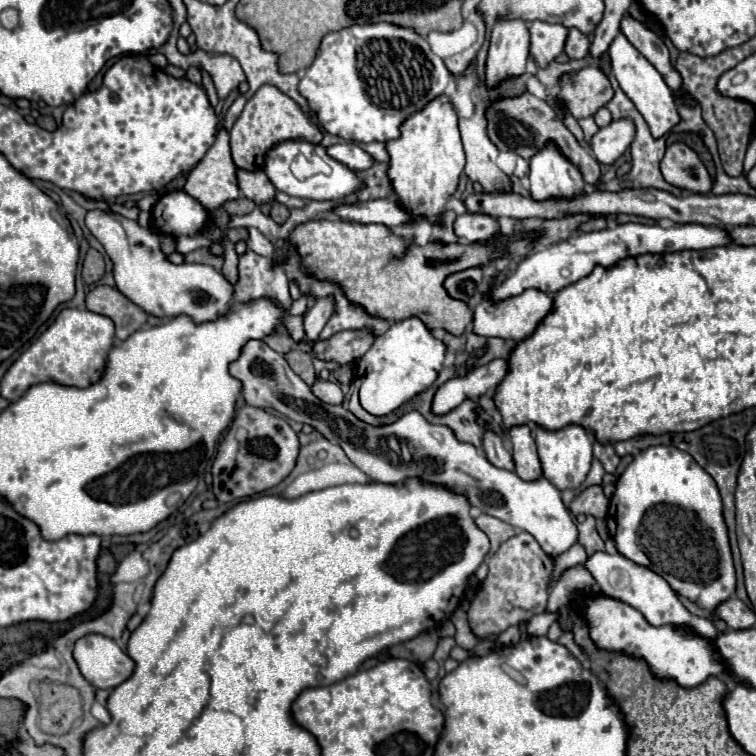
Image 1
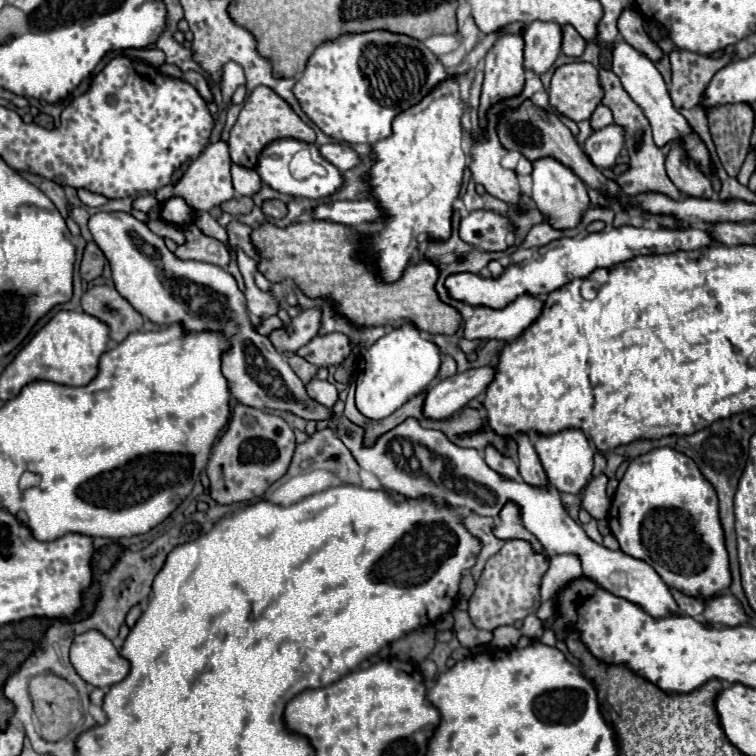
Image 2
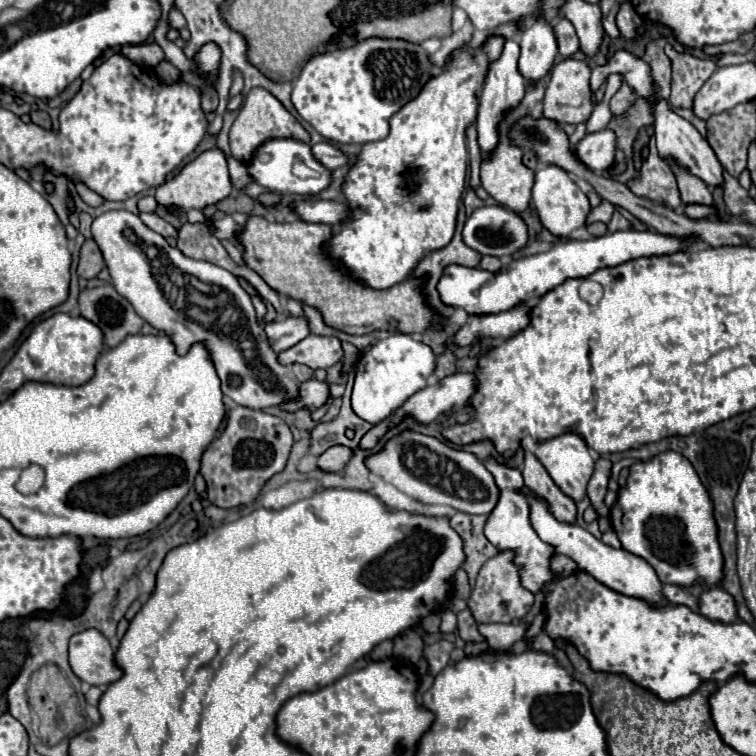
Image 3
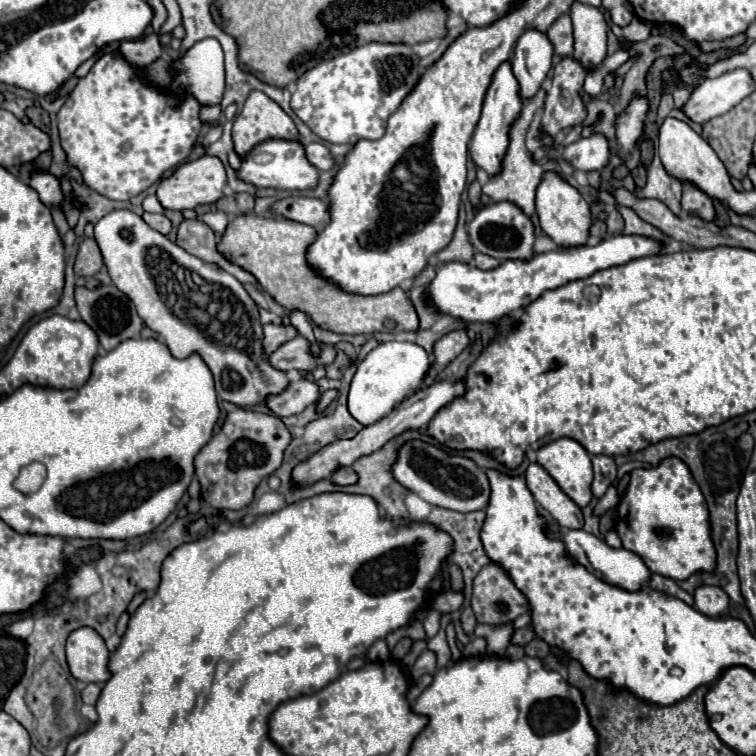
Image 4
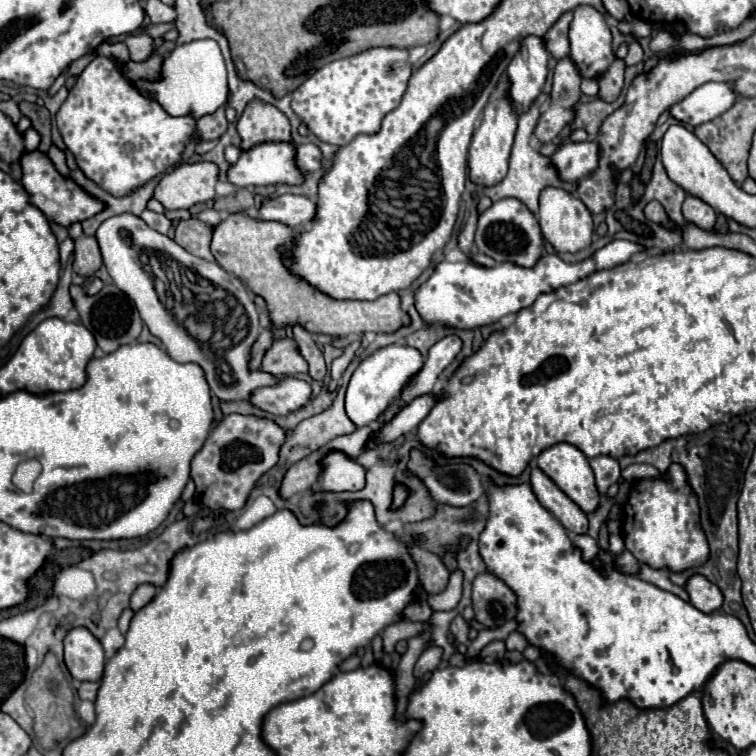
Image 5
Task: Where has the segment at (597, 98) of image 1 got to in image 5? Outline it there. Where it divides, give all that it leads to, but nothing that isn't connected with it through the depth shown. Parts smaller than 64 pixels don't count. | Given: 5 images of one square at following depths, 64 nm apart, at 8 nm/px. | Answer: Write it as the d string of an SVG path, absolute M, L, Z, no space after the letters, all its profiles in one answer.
M570 58L558 60L554 68L554 84L552 84L552 102L550 108L540 116L534 136L538 142L552 142L560 130L572 120L572 106L580 98L580 74Z

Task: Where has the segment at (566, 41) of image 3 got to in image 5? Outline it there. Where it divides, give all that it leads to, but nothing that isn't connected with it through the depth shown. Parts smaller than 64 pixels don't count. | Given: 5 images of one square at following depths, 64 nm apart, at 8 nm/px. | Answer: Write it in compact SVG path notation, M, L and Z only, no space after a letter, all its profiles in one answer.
M572 12L562 14L562 18L544 36L544 44L546 44L548 52L552 54L552 58L556 58L556 60L566 58L570 54L570 42L568 42L570 20L572 20Z

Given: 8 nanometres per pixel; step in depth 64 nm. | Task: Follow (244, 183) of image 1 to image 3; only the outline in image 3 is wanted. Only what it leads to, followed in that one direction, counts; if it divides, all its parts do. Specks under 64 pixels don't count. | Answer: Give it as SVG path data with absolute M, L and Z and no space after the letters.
M234 156L228 158L228 168L230 168L230 176L232 176L232 182L236 184L244 184L248 182L248 172L246 172L246 164L236 160Z

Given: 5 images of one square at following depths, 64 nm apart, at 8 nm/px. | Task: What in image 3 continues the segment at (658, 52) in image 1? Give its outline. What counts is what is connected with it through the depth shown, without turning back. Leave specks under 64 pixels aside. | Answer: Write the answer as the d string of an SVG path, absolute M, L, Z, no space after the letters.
M620 4L620 12L616 14L616 24L620 28L620 34L624 38L636 38L636 26L642 22L642 18L636 14L634 6L628 4Z

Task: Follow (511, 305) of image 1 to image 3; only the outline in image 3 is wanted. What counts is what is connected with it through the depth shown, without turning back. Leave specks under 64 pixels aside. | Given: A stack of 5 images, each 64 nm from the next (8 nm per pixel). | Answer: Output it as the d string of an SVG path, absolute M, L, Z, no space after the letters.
M524 304L490 316L470 316L466 326L454 334L456 346L470 346L478 336L510 338L528 326L528 308Z

